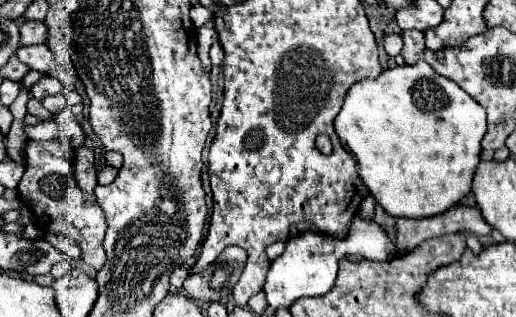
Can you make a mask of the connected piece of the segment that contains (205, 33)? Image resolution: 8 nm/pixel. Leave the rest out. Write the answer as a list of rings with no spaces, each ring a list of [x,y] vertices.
[[[207,22],[205,26],[201,26],[201,28],[197,30],[197,34],[199,34],[197,54],[199,54],[201,62],[203,62],[203,66],[205,66],[205,68],[211,68],[209,48],[211,48],[211,44],[215,44],[215,42],[217,42],[217,32],[215,32],[215,28],[213,28],[213,22]]]

